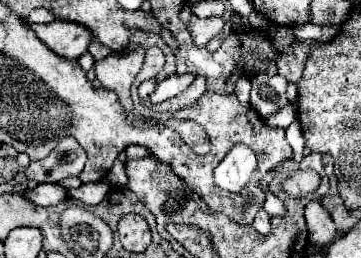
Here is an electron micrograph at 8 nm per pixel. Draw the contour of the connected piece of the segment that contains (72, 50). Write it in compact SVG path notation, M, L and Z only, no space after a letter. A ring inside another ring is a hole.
M53 21L47 25L37 25L37 23L29 23L29 29L35 31L35 35L57 55L61 57L69 57L69 59L77 59L79 55L83 55L89 47L89 43L93 41L93 33L79 23L71 23L71 21Z

